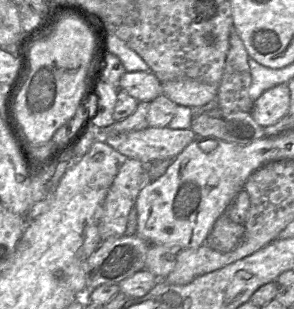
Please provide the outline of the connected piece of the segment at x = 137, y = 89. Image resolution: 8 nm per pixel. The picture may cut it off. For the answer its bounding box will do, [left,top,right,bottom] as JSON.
[120,71,163,102]

